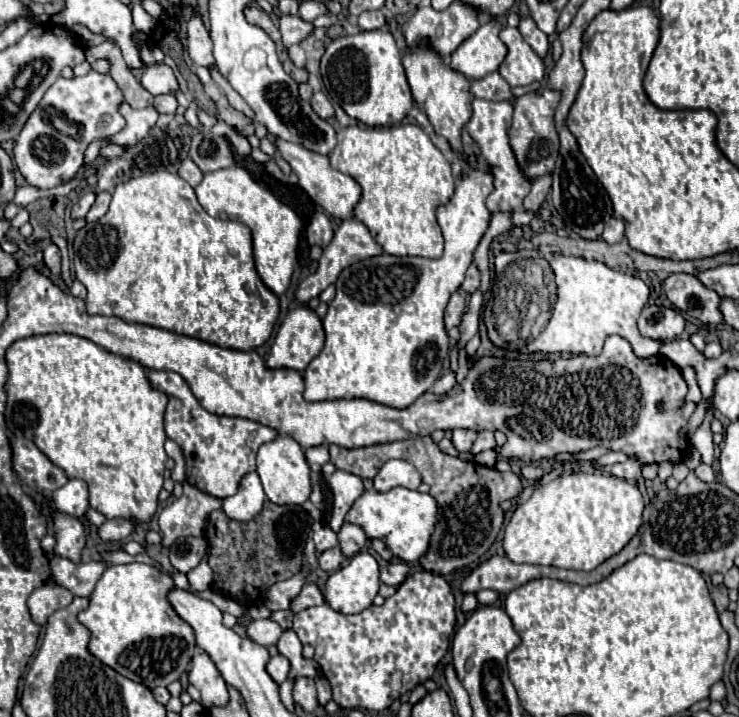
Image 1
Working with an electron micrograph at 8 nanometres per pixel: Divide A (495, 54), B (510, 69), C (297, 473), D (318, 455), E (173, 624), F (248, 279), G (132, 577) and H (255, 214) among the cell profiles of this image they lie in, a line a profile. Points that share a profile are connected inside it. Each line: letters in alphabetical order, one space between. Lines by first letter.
A
B
C
D
E G
F
H

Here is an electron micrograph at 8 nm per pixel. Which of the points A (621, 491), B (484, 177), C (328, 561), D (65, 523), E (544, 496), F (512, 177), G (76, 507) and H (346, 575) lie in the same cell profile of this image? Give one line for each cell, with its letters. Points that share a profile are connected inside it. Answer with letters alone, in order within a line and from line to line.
A E
B
C
D
F
G
H

